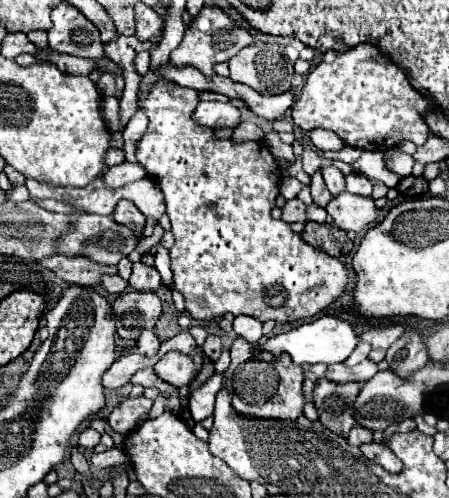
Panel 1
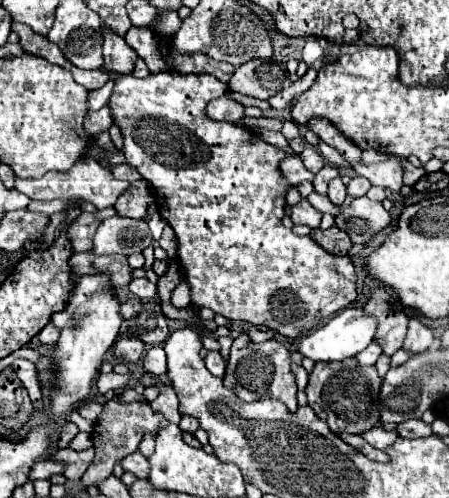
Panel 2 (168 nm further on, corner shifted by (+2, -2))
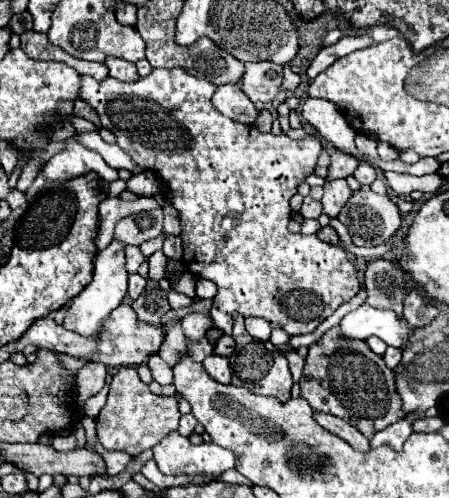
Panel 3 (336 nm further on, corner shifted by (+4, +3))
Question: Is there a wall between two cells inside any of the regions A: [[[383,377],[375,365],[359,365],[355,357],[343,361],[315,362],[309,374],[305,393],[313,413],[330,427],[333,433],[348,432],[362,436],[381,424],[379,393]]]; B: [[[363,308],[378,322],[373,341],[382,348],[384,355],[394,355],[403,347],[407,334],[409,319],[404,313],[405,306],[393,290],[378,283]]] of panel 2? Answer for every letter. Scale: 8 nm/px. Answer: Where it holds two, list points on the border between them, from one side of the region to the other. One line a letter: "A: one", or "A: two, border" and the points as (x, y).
A: one
B: one

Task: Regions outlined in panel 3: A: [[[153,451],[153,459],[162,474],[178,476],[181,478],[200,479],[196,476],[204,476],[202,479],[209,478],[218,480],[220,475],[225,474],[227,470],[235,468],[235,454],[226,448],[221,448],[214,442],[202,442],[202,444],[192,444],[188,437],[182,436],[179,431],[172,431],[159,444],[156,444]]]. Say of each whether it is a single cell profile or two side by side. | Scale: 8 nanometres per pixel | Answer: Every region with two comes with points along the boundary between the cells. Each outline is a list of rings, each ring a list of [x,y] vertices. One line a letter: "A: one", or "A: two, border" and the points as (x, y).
A: one

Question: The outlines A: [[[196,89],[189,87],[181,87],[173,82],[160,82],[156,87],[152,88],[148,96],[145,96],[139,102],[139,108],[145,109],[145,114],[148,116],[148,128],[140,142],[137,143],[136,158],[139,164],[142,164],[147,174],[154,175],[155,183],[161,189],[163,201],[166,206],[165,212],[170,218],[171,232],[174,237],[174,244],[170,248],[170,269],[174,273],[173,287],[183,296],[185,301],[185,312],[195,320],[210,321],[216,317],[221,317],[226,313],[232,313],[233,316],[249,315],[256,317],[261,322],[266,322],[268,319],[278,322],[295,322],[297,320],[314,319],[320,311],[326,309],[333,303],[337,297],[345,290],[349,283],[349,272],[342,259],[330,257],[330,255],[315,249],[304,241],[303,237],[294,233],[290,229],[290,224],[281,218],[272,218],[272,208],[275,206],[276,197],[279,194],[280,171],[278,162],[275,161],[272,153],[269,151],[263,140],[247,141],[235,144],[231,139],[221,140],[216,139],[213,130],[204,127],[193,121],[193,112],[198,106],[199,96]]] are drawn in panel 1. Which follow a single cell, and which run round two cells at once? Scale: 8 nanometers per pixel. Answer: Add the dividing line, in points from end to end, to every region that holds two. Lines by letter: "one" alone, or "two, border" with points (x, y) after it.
A: one

